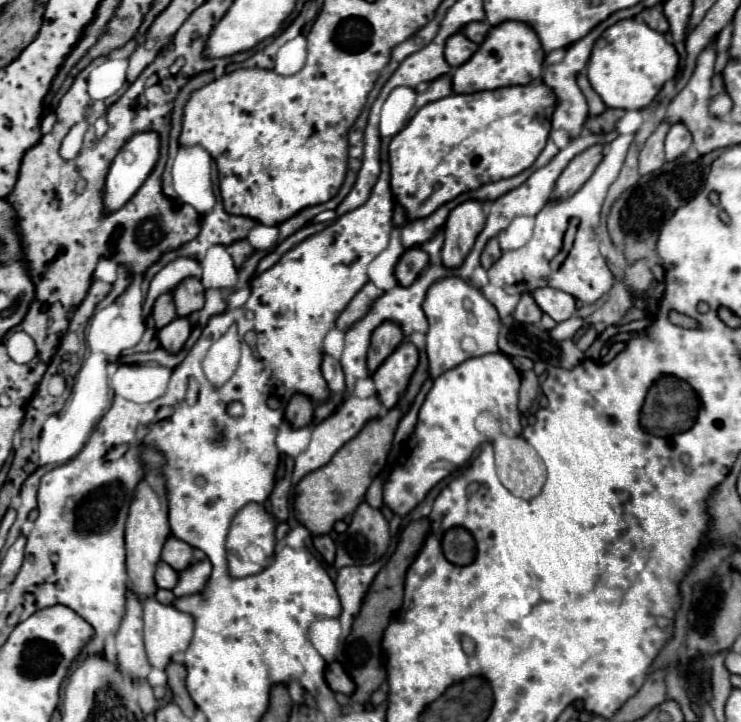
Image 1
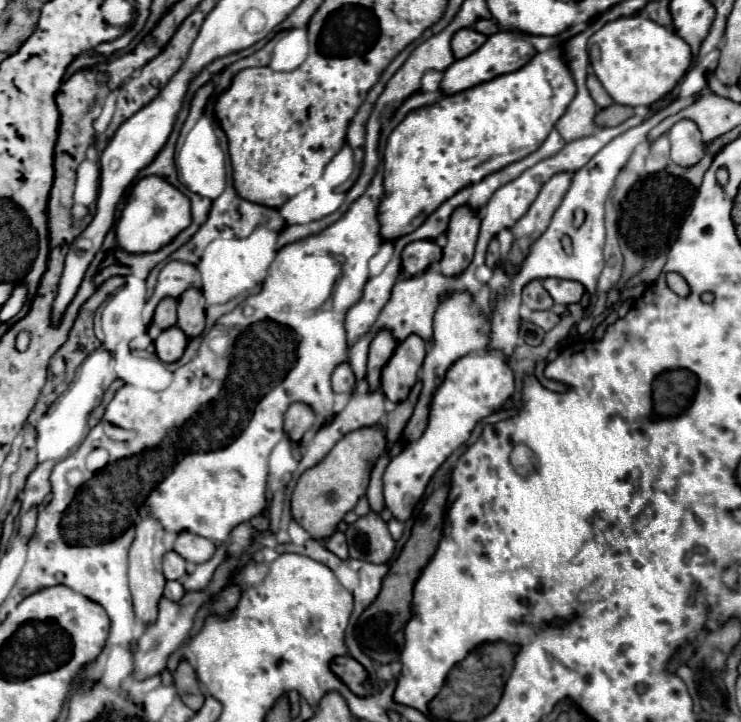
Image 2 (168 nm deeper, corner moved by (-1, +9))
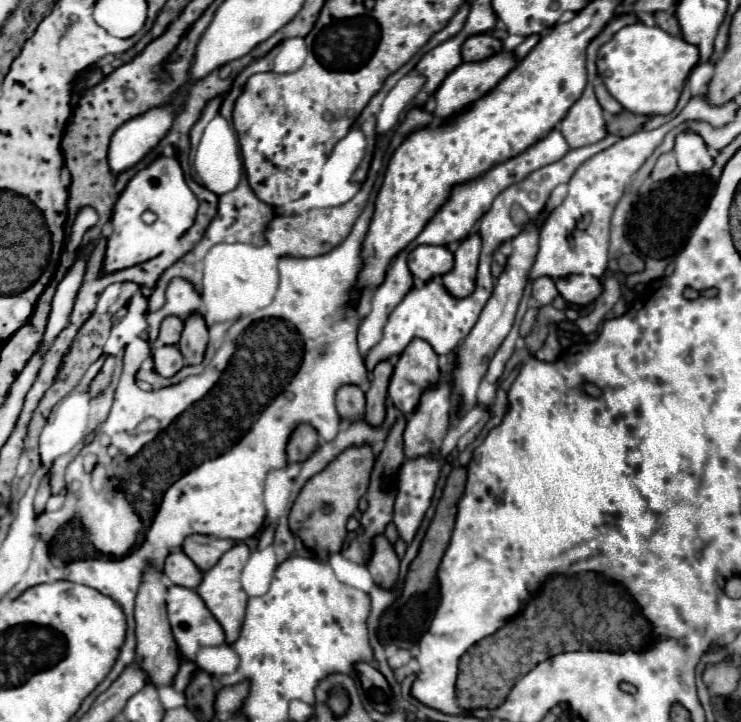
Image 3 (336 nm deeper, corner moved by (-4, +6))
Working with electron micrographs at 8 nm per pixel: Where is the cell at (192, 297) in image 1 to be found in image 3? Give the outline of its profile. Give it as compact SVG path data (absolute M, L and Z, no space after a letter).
M190 314L184 320L184 330L178 342L178 348L184 356L184 364L200 364L208 344L208 326L200 314Z

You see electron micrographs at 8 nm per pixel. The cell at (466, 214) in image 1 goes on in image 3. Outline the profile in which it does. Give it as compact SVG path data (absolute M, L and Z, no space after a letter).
M470 234L460 242L458 250L454 252L454 268L442 276L444 286L452 296L464 298L474 290L478 256L480 256L480 236Z

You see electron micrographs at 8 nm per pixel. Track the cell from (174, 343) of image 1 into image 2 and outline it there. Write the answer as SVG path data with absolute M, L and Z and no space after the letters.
M179 327L165 329L155 339L155 353L163 363L173 363L173 361L181 359L185 347L187 347L187 337Z

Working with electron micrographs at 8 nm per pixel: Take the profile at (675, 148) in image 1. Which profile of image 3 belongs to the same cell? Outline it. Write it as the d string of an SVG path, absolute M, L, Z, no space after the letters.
M684 130L676 136L674 154L678 158L678 168L684 174L698 174L714 164L712 156L706 150L704 140L692 130Z

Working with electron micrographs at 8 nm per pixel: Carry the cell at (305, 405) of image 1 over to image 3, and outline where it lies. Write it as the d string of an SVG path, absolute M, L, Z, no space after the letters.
M298 424L296 430L290 434L286 452L288 462L304 462L318 444L318 432L310 424Z

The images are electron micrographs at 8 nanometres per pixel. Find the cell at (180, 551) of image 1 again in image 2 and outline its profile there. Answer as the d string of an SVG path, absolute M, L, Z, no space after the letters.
M183 531L177 535L177 541L175 541L175 547L173 547L183 559L187 559L189 563L203 563L203 561L209 561L215 553L215 543L205 539L205 537L199 537L195 533L189 533L189 531Z

